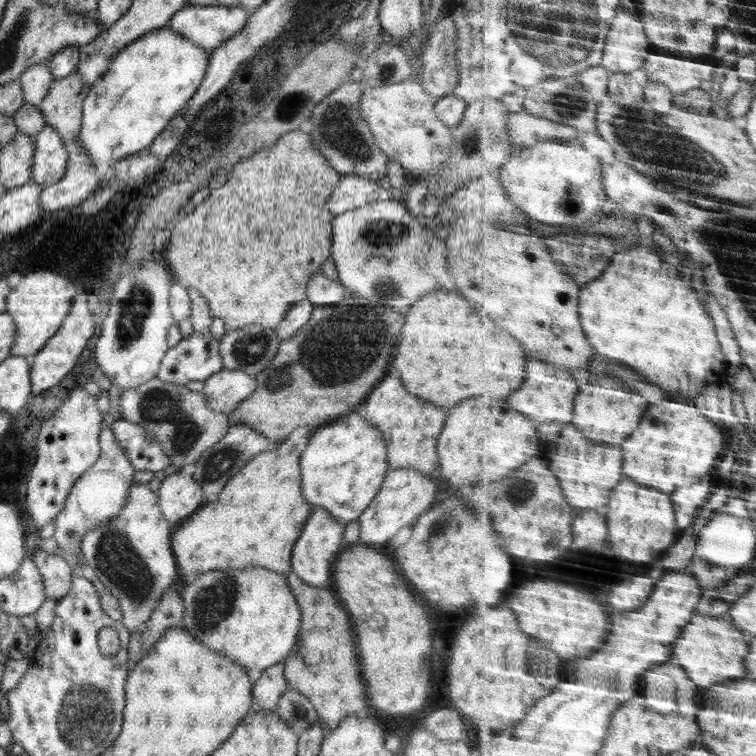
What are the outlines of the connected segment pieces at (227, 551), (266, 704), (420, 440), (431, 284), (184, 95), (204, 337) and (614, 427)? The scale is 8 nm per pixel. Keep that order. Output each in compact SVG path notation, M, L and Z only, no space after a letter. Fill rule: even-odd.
M270 446L266 452L249 460L240 472L228 480L218 496L218 501L206 502L179 526L172 528L170 543L174 559L178 563L179 580L187 582L193 572L200 574L218 569L264 567L278 573L290 572L292 548L302 534L302 528L314 507L302 495L300 456L296 448L282 456L278 448Z
M280 663L266 668L262 676L253 684L253 704L250 710L274 709L280 698L290 691L284 677L285 664Z
M388 374L375 386L365 399L366 419L382 431L386 439L386 458L394 469L412 468L430 475L439 468L436 444L446 422L446 412L438 406L418 399L406 389L396 374Z
M403 201L370 202L334 216L331 226L331 257L349 294L406 314L428 292L436 289L461 292L447 267L447 249L407 212Z
M168 26L146 32L144 36L119 50L108 70L90 85L90 92L83 102L82 128L77 137L82 147L86 149L90 161L96 165L100 179L108 176L106 170L111 160L119 161L148 148L172 117L185 107L204 80L208 68L208 56L209 53L192 44L190 40L186 40L184 36L172 32Z
M210 332L193 333L175 348L168 348L155 378L168 384L186 386L187 382L204 382L224 368L219 353L219 342Z
M601 376L600 379L597 378L594 382L582 385L577 396L573 423L593 441L608 445L623 445L628 438L631 438L632 432L640 427L640 424L632 426L630 418L640 416L642 408L650 407L650 402L648 402L646 396L634 392L619 378L614 380L612 376Z

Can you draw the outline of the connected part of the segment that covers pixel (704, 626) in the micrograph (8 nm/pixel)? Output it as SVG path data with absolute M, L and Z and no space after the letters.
M698 614L698 616L694 616L694 620L690 624L690 634L684 634L682 640L678 640L678 644L674 648L672 664L682 664L683 668L687 668L686 672L690 672L694 684L706 688L718 683L744 679L749 676L747 658L753 647L751 644L753 639L752 635L744 634L728 614L722 618Z

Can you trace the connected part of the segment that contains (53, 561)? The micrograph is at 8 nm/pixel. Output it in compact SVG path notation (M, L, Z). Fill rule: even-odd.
M41 549L31 557L44 580L46 597L57 601L66 596L75 573L72 566L58 552L52 554Z

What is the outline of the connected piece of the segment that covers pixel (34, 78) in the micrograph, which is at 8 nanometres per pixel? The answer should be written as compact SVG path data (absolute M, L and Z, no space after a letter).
M48 62L28 68L19 76L19 79L24 89L24 102L36 106L42 102L52 82L55 81L54 75L52 75L52 71L48 67Z

